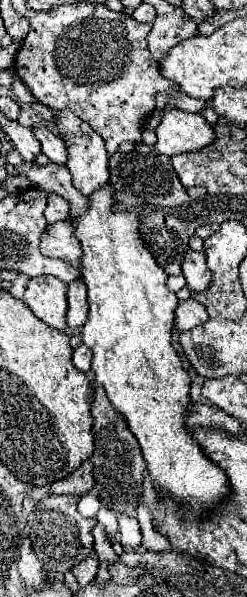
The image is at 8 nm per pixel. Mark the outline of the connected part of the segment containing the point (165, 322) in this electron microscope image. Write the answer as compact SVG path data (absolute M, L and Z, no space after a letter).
M104 184L100 190L96 190L90 198L90 206L80 216L68 216L66 222L74 228L74 234L80 240L82 246L82 278L88 286L88 320L82 328L82 342L92 348L92 372L94 382L106 390L106 396L114 404L114 408L122 414L124 420L128 420L128 426L136 440L140 442L140 448L144 452L144 460L150 470L150 478L154 482L154 488L170 492L180 504L186 520L198 518L212 508L218 506L218 502L228 500L228 480L226 474L222 474L222 468L218 468L214 462L206 458L202 448L192 440L192 436L186 432L186 416L190 412L192 400L188 396L190 392L190 376L182 368L180 358L176 356L172 348L172 328L174 328L174 310L178 304L178 298L172 290L166 286L168 274L158 266L156 258L146 248L142 236L140 236L140 220L134 216L134 212L118 210L114 188L110 184Z

